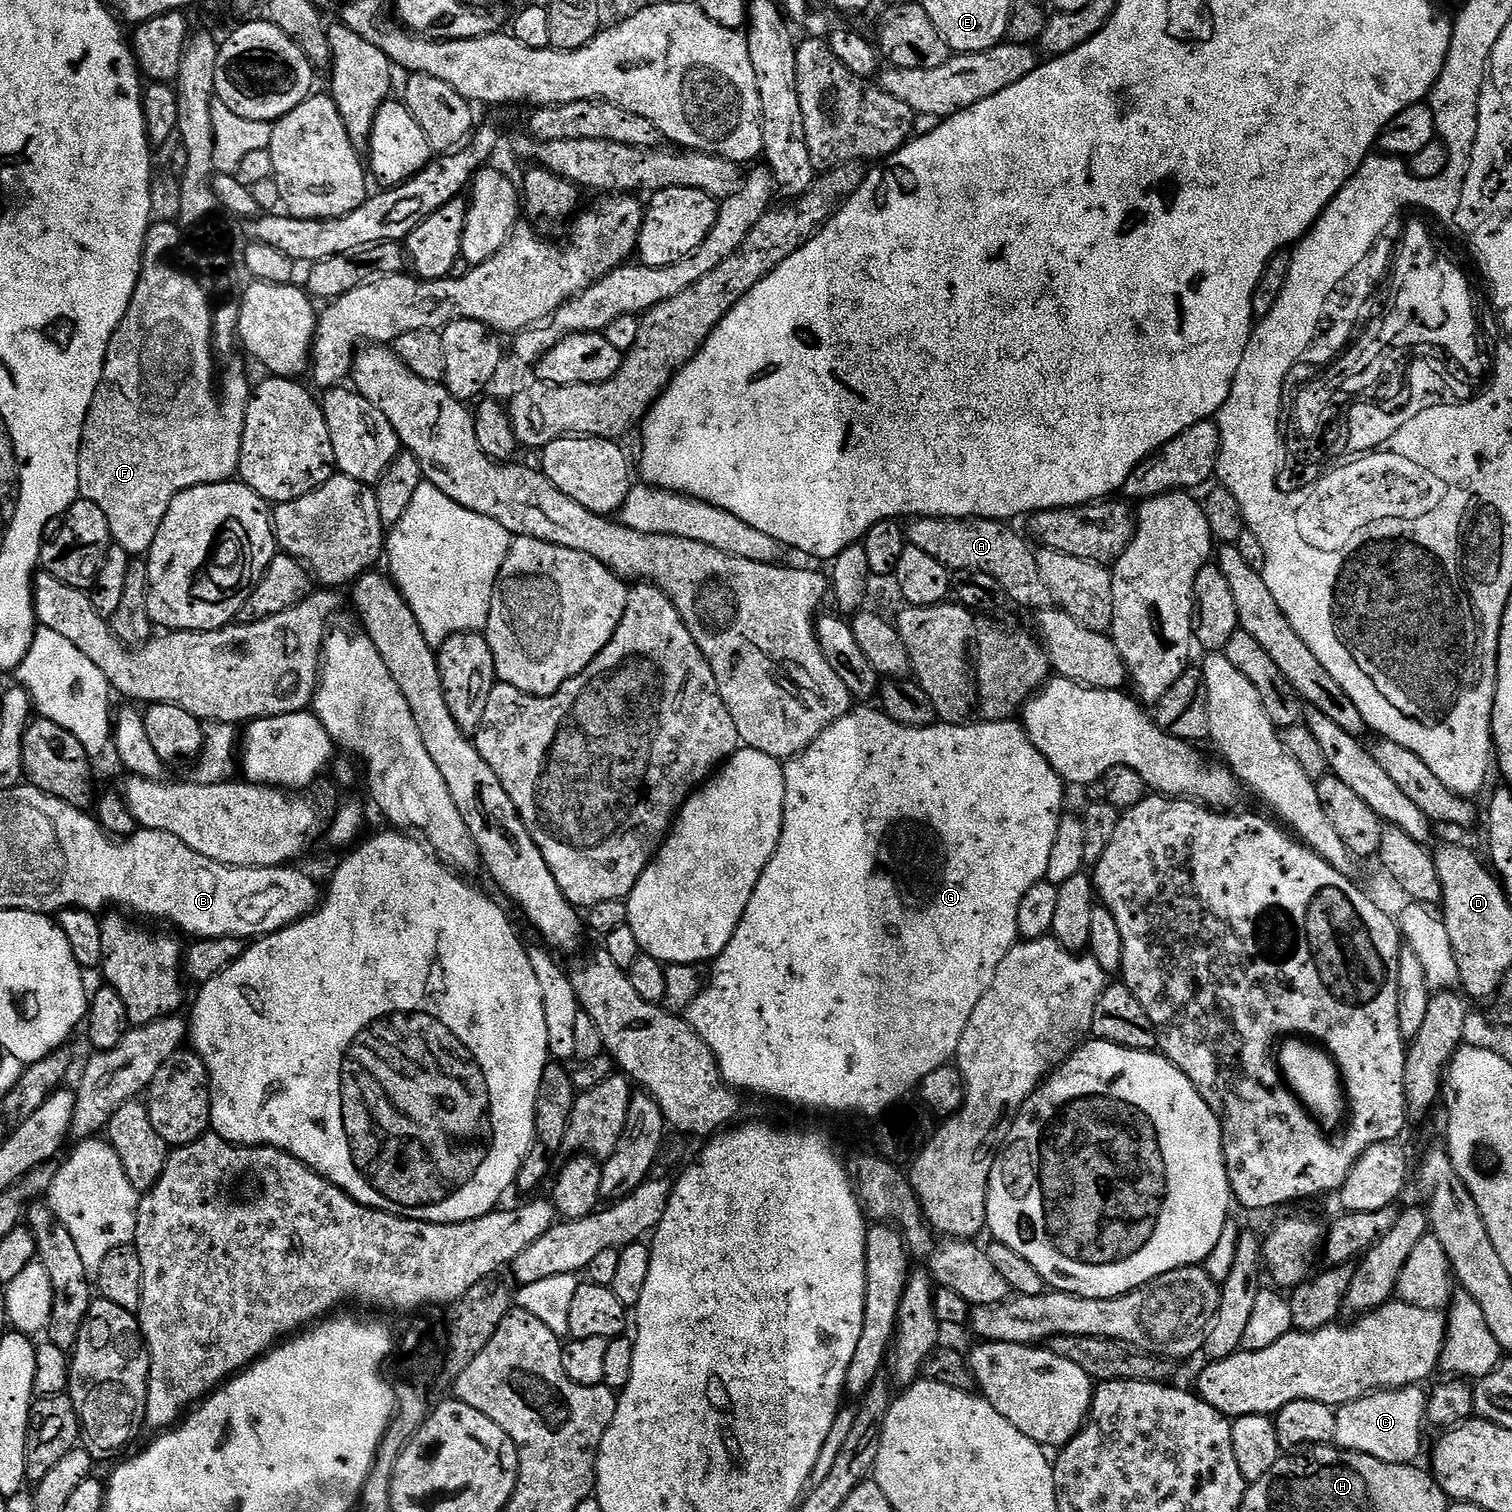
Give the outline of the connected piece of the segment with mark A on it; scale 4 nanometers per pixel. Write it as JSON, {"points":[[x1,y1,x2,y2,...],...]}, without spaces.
{"points":[[921,516,909,524,912,525,906,528,907,543,930,554,930,558,937,562,942,562,949,572,990,574,990,578,995,578,1002,585,1002,590,1006,590,1013,605,1021,604,1024,608,1035,610,1053,607,1054,597,1038,570,1033,545,1007,523,999,520,951,520]]}

